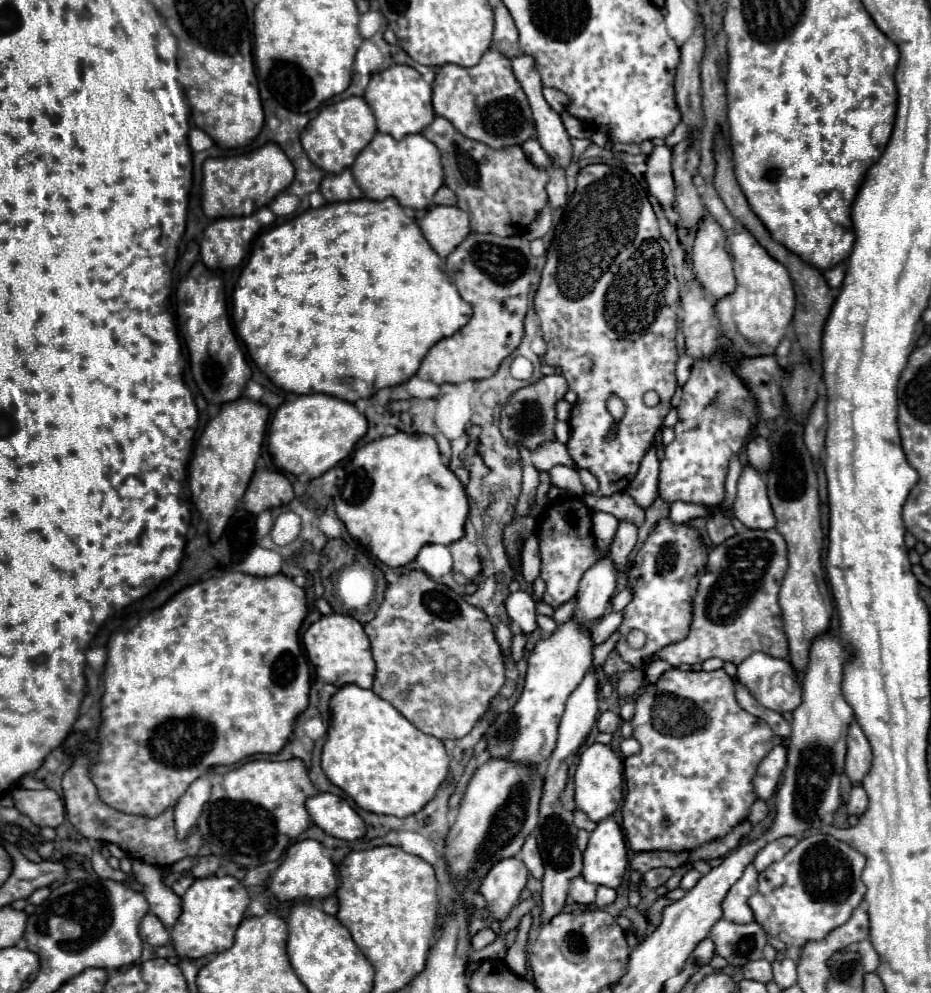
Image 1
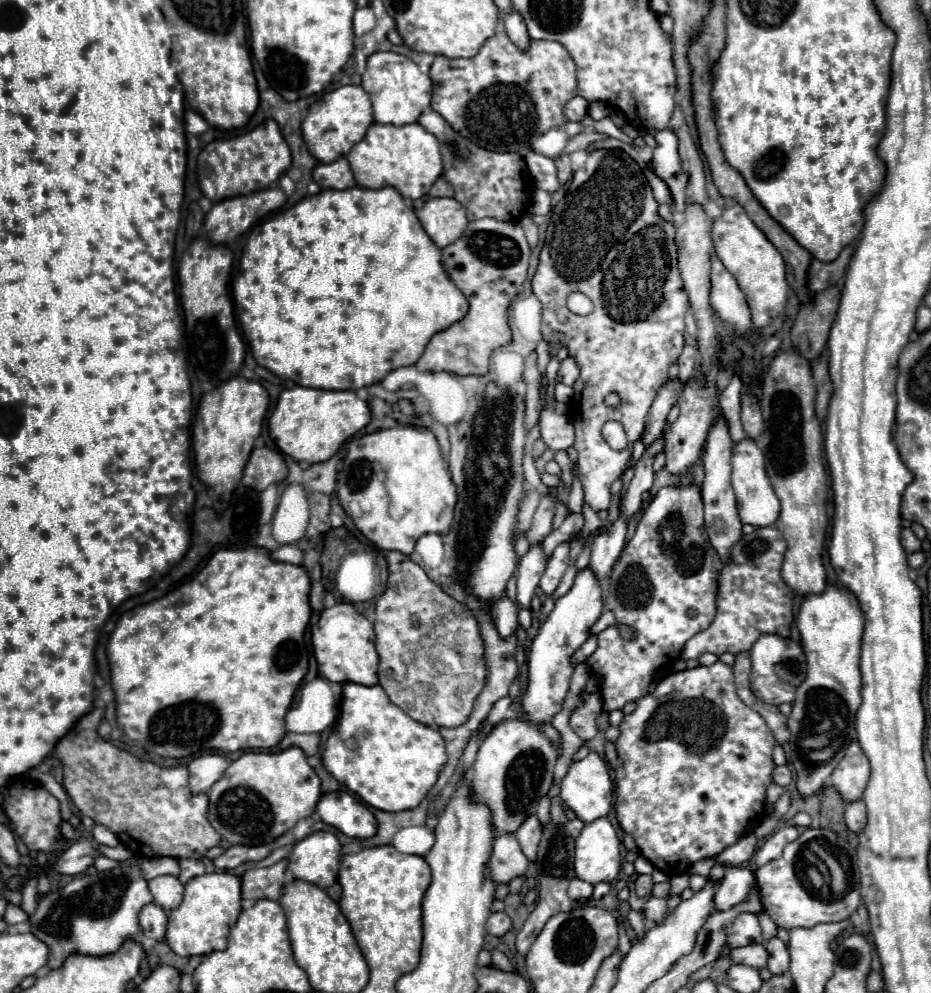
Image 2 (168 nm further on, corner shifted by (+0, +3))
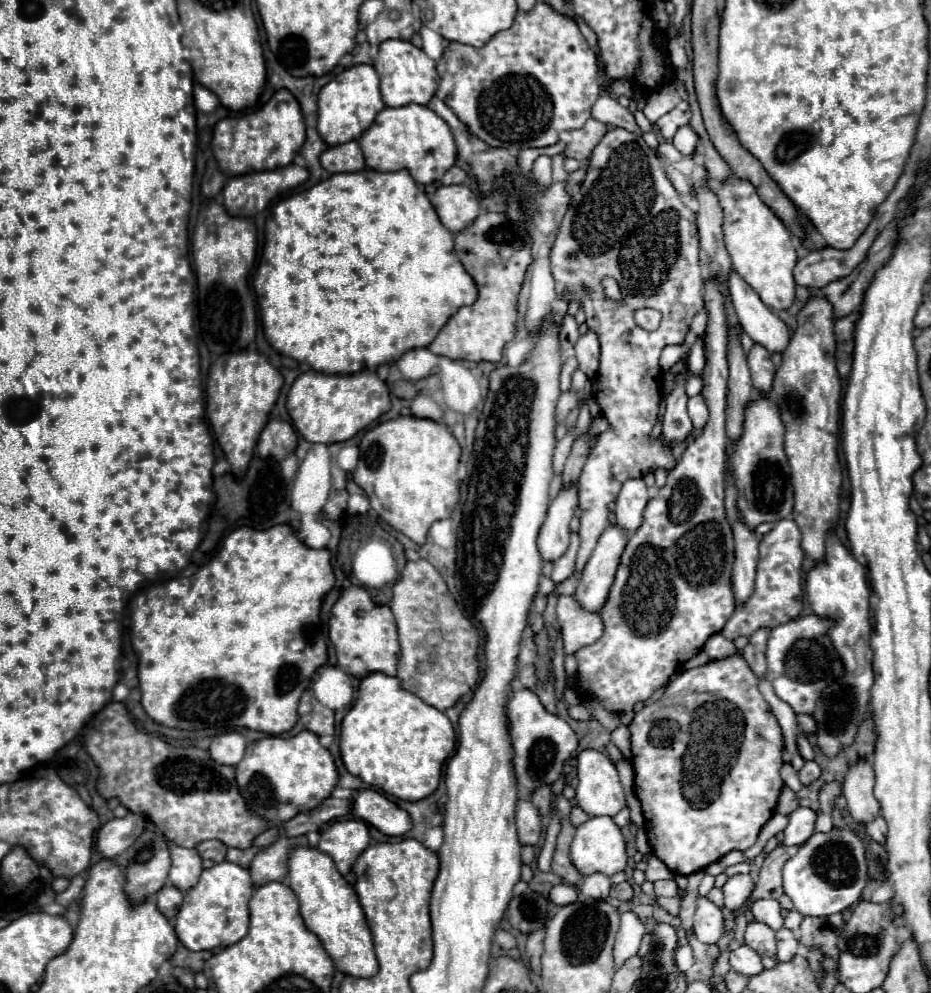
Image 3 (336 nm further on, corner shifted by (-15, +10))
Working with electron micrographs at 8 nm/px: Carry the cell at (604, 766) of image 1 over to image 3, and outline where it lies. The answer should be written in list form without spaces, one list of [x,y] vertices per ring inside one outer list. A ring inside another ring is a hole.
[[[583,749],[577,753],[577,787],[575,787],[575,799],[577,805],[589,815],[617,815],[625,807],[625,795],[619,781],[619,773],[613,765],[613,761],[595,749]]]

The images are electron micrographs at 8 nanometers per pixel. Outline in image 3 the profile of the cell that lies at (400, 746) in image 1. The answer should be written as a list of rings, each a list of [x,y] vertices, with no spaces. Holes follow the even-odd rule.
[[[371,673],[361,679],[355,698],[355,703],[343,717],[339,737],[339,749],[347,771],[403,801],[419,801],[429,797],[439,785],[445,761],[455,751],[455,729],[451,721],[439,709],[427,705],[421,697],[403,689],[397,677],[389,677],[385,673]]]

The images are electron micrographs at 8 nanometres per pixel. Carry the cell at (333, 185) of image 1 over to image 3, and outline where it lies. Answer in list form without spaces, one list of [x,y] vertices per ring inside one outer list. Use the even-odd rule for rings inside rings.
[[[357,141],[329,147],[321,153],[321,165],[329,173],[353,173],[365,169],[365,159]]]

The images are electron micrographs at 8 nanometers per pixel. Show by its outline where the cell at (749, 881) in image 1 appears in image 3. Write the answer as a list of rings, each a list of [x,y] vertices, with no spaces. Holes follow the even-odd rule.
[[[733,875],[727,879],[723,885],[723,895],[725,895],[725,907],[735,911],[739,909],[751,895],[753,891],[753,879],[751,875]]]

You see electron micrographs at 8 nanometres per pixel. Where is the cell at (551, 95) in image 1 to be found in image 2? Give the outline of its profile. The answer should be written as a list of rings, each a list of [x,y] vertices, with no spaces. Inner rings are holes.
[[[574,96],[572,100],[568,100],[566,104],[564,104],[564,116],[568,118],[568,120],[572,120],[572,122],[578,122],[578,120],[582,120],[582,116],[588,112],[588,102],[584,100],[584,98],[580,98],[580,96]]]

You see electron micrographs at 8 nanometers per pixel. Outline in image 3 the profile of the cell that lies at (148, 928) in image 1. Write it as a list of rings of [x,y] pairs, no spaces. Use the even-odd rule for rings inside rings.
[[[163,885],[157,893],[155,893],[155,901],[159,911],[167,917],[173,919],[175,913],[179,911],[179,905],[183,903],[183,893],[179,889],[175,889],[173,885]]]

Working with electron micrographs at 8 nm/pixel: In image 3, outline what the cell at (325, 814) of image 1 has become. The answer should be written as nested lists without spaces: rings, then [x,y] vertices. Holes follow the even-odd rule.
[[[371,789],[357,793],[353,803],[353,813],[389,837],[405,835],[413,827],[407,811],[399,809],[385,795]]]

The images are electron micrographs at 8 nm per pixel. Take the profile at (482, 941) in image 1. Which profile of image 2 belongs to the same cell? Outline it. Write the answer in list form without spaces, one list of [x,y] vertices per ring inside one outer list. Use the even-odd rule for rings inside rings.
[[[494,912],[494,914],[490,914],[490,918],[486,922],[486,930],[492,936],[504,936],[508,932],[510,924],[512,922],[510,922],[510,918],[508,918],[506,912]]]

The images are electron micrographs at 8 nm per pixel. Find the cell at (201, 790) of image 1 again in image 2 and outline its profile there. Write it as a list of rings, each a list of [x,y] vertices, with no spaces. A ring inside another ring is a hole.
[[[208,754],[208,756],[200,756],[194,758],[188,764],[190,770],[190,792],[196,794],[208,794],[212,784],[216,780],[220,780],[220,776],[224,774],[228,766],[228,760],[224,756],[218,754]]]

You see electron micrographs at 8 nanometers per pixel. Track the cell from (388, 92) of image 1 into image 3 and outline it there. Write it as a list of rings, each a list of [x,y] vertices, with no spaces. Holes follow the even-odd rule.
[[[387,39],[379,45],[379,53],[373,63],[379,79],[381,79],[381,97],[387,107],[403,107],[409,103],[427,105],[427,101],[435,95],[439,77],[435,71],[435,61],[423,53],[423,49],[415,47],[403,39]]]

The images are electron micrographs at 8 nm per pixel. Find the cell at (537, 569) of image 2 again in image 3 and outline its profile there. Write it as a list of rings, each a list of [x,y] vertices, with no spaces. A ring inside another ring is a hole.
[[[577,481],[569,483],[559,489],[557,497],[551,501],[547,519],[539,531],[539,551],[543,561],[557,561],[569,545],[569,521],[573,519],[573,513],[577,509],[577,495],[579,487]]]

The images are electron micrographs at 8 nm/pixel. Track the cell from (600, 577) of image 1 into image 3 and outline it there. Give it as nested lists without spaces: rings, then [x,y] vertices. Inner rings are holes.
[[[627,479],[619,491],[619,497],[615,501],[617,509],[617,523],[623,527],[629,535],[635,533],[635,529],[643,521],[643,509],[649,501],[649,491],[643,479]]]

